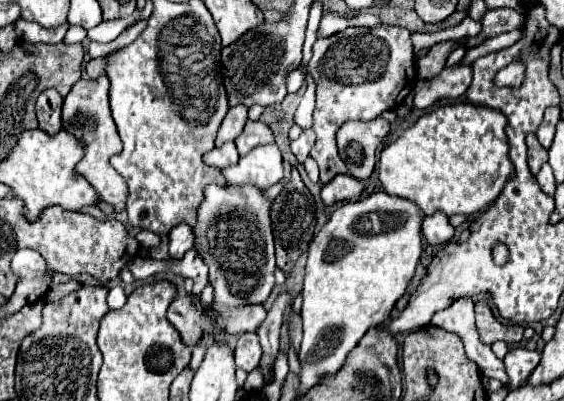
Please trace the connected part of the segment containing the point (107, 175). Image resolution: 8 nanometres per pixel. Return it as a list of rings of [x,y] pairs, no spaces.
[[[99,76],[95,80],[81,78],[71,88],[71,92],[65,96],[61,118],[63,118],[63,130],[69,132],[71,136],[75,136],[83,144],[85,156],[81,158],[79,166],[75,166],[75,174],[87,178],[87,182],[97,190],[97,194],[105,202],[109,202],[115,208],[115,212],[123,212],[125,210],[125,200],[127,200],[127,184],[123,182],[123,178],[109,164],[109,158],[113,154],[121,152],[121,138],[119,138],[117,126],[111,118],[107,88],[109,88],[109,78],[107,76]]]

